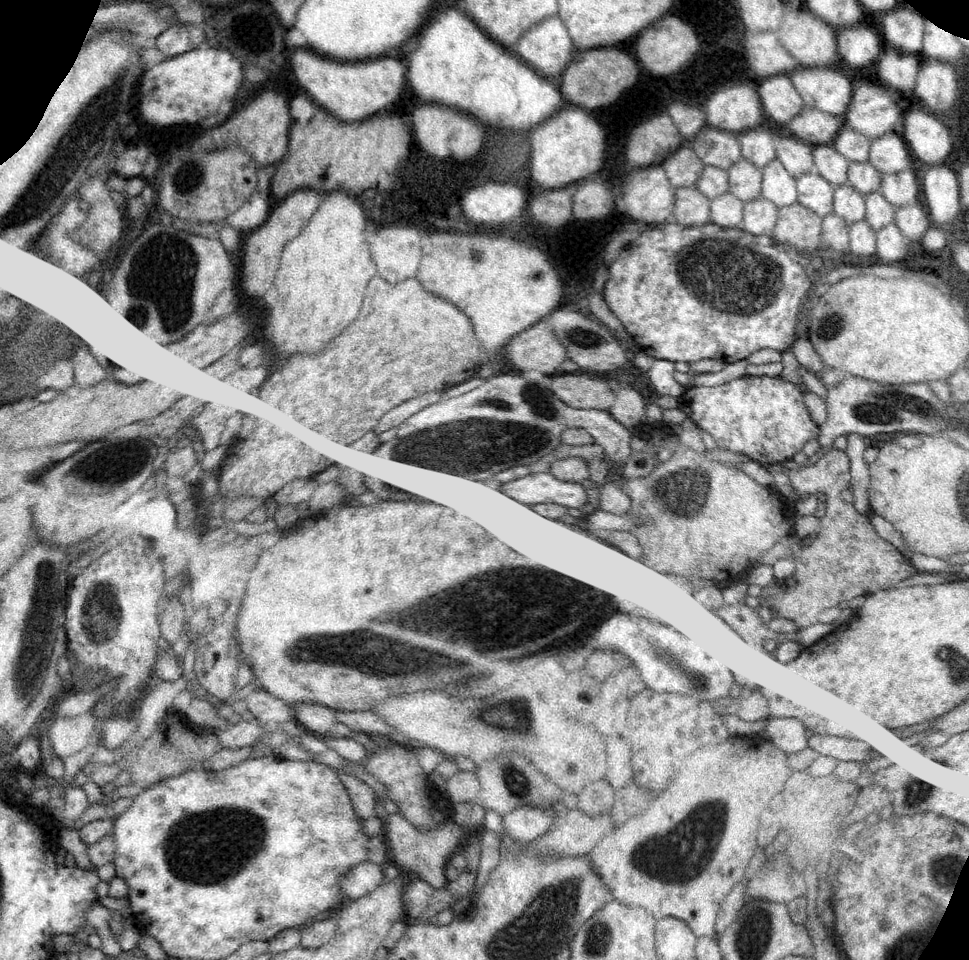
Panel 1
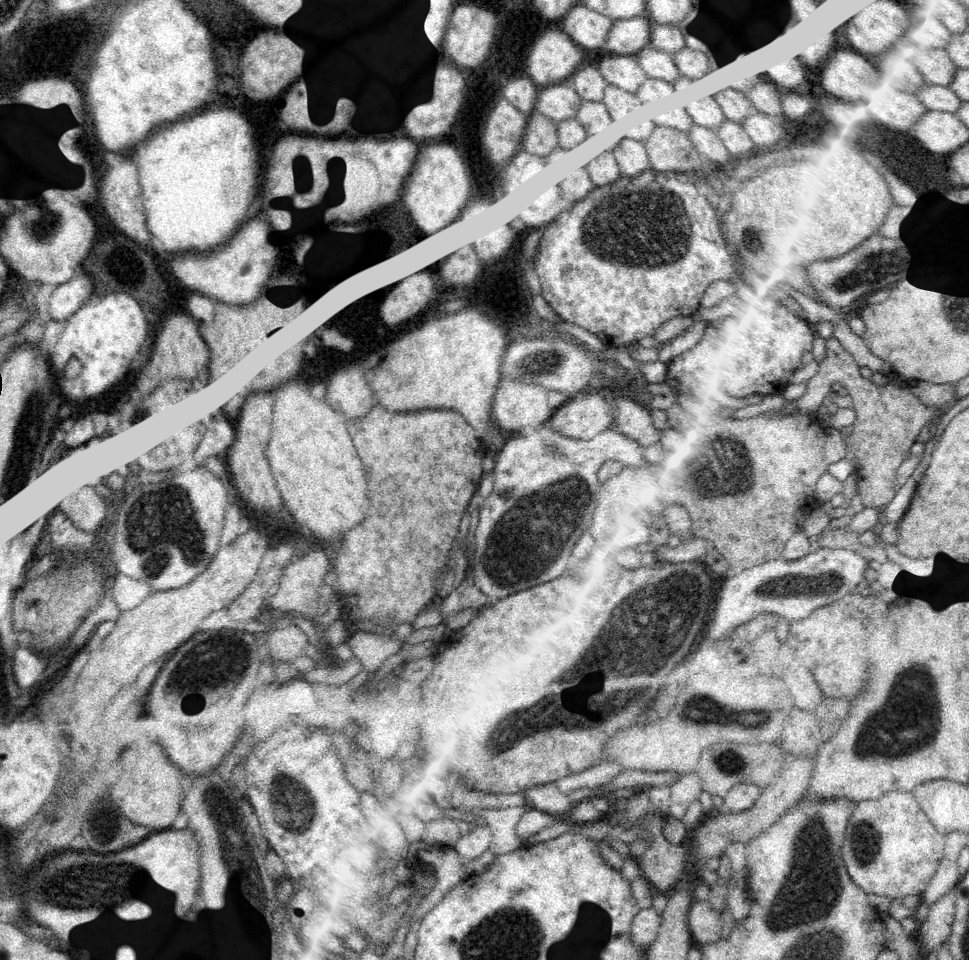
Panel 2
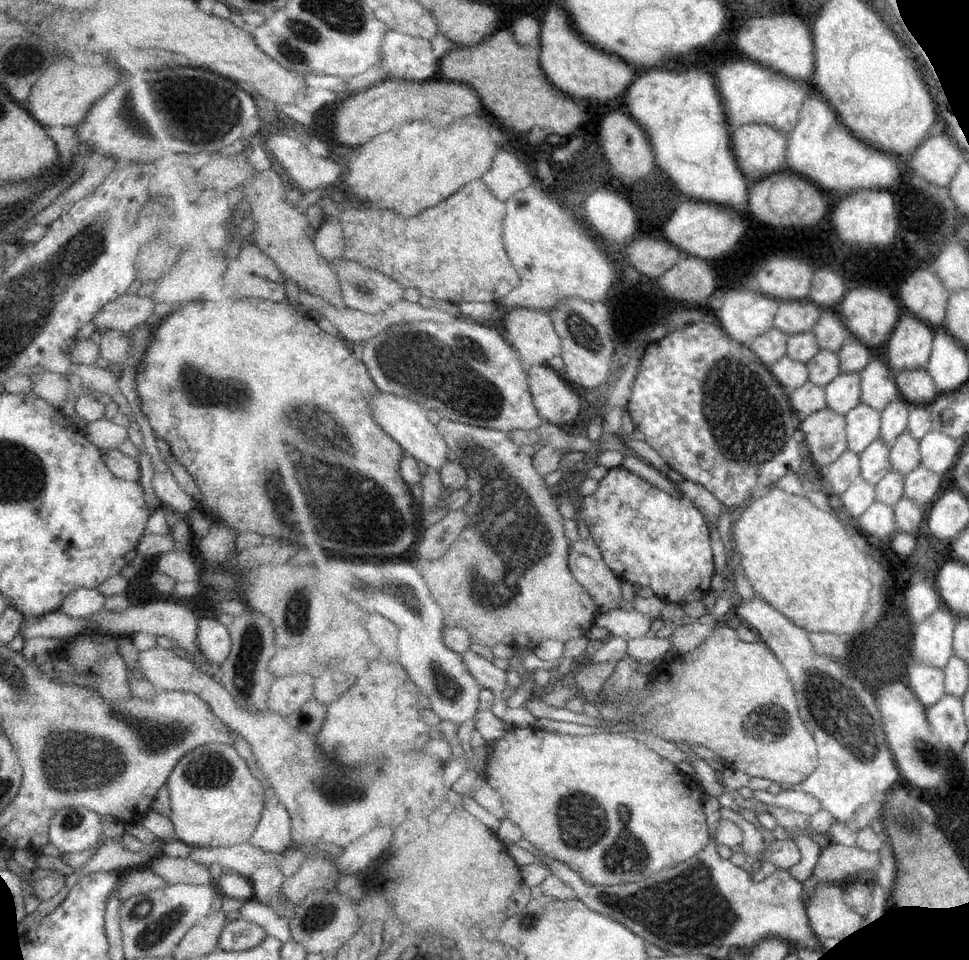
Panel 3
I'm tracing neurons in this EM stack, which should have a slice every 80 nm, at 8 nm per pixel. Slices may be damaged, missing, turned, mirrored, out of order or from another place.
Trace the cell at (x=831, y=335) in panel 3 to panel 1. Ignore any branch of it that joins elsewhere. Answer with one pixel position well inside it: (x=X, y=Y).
(x=721, y=148)

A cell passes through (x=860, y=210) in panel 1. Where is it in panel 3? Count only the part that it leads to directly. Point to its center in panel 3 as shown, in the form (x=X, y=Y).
(x=876, y=461)

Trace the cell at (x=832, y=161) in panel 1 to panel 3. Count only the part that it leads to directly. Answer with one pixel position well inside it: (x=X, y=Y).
(x=896, y=417)

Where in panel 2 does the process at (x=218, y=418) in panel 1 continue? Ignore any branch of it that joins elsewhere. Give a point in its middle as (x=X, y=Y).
(x=299, y=586)

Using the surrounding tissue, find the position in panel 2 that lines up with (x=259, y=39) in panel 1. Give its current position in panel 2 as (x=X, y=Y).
(x=128, y=264)

